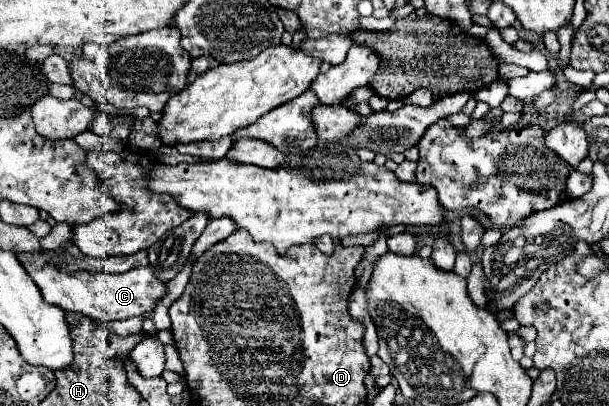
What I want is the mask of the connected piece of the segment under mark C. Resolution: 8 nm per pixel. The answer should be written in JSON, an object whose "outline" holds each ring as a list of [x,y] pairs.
{"outline":[[[22,253],[18,255],[22,267],[28,271],[28,275],[34,279],[38,289],[42,291],[42,297],[46,303],[58,305],[64,311],[82,313],[86,317],[92,317],[100,323],[110,323],[116,319],[128,319],[128,317],[144,317],[144,313],[150,313],[156,303],[166,295],[166,283],[158,281],[154,277],[154,271],[150,265],[138,267],[120,275],[114,273],[62,273],[52,267],[50,261],[42,257],[42,253]]]}

